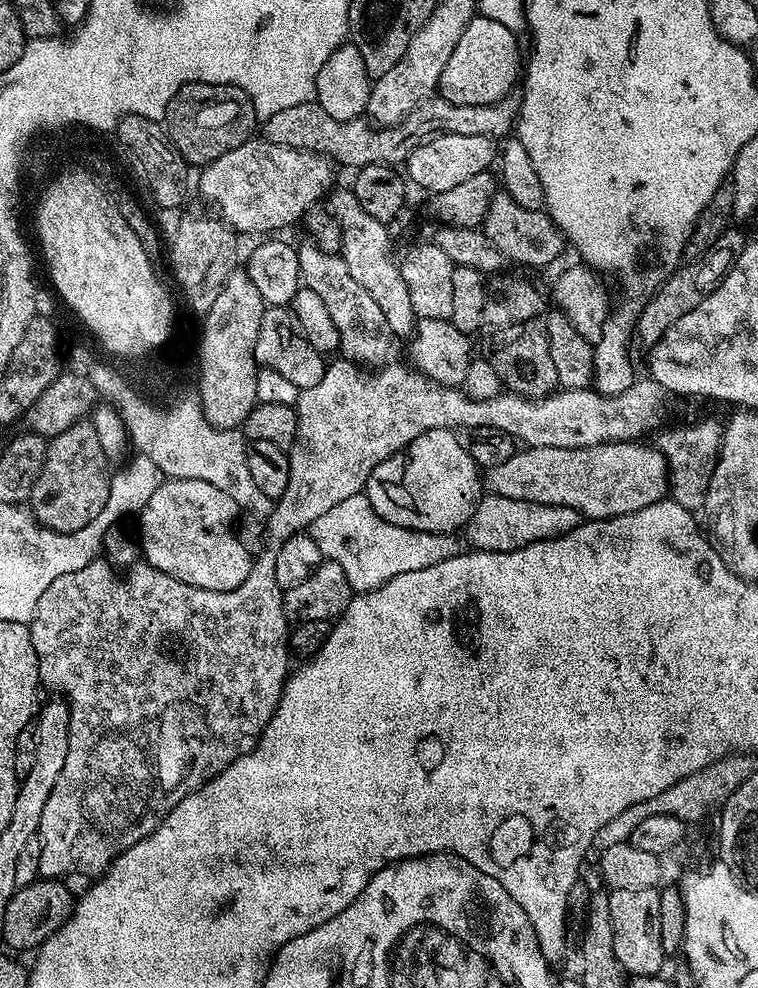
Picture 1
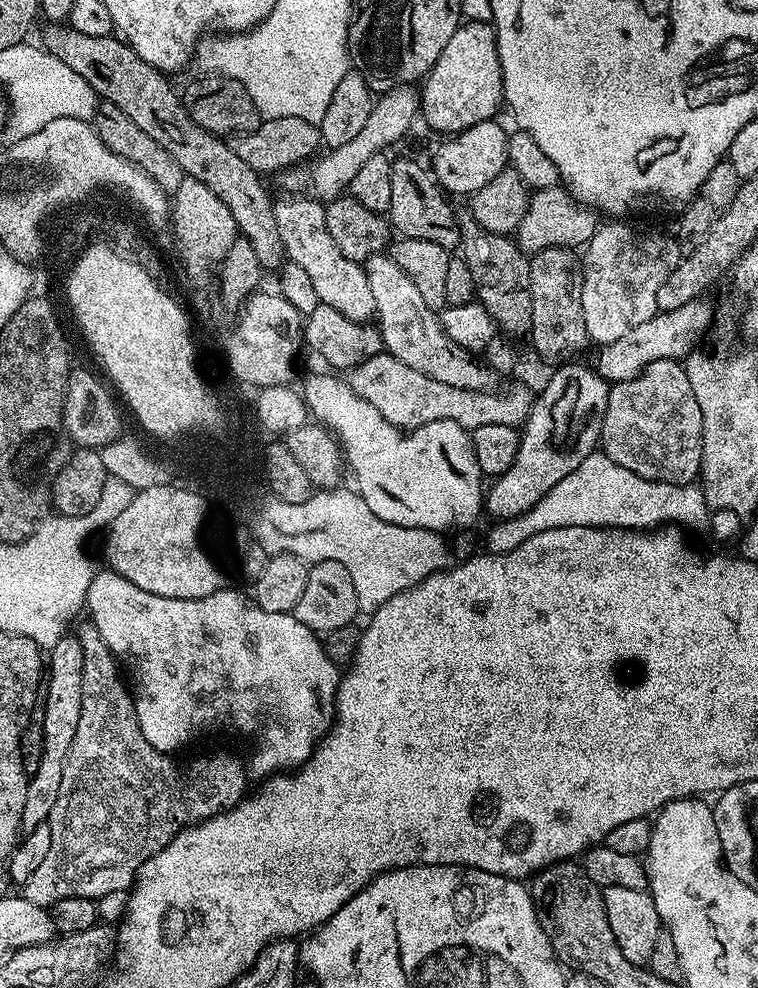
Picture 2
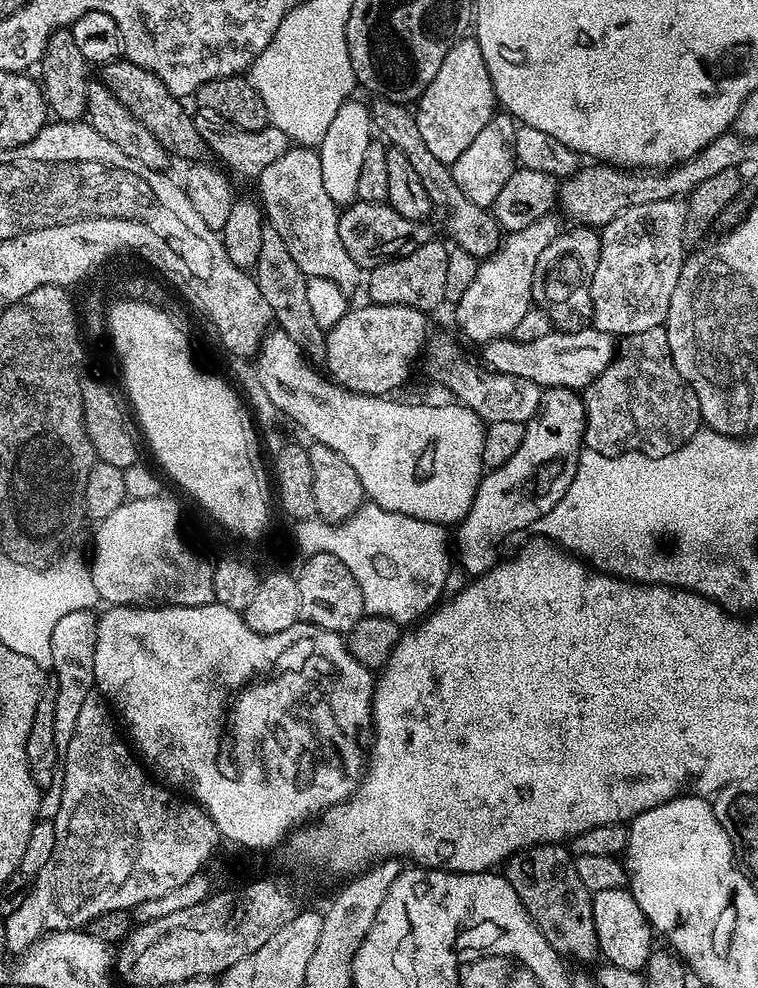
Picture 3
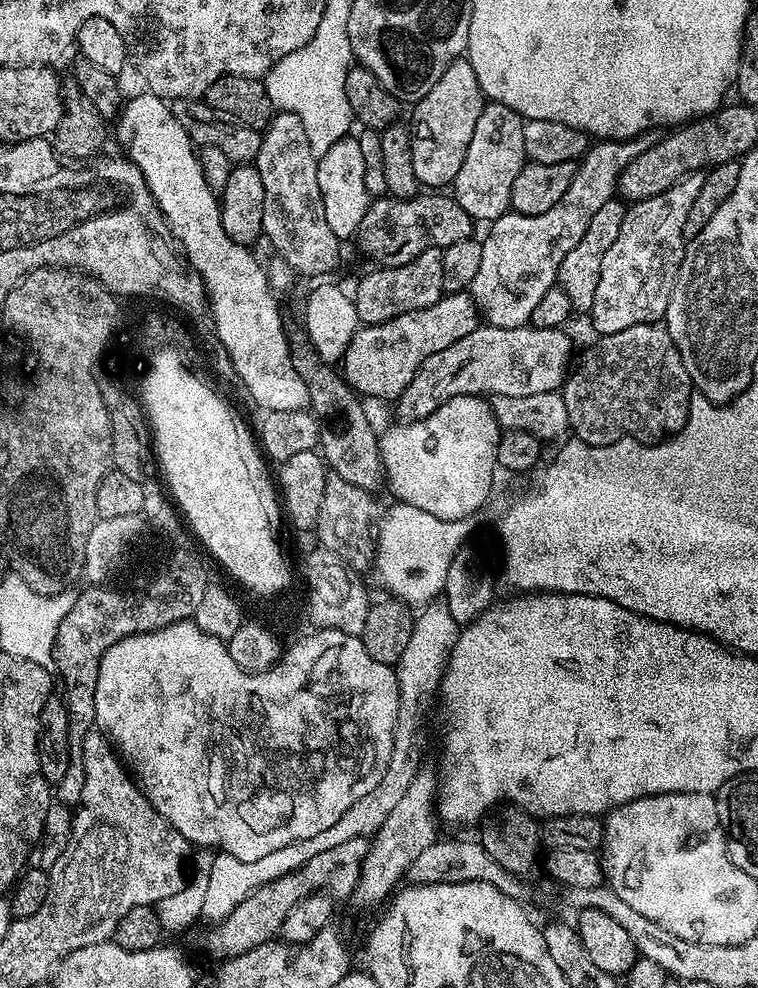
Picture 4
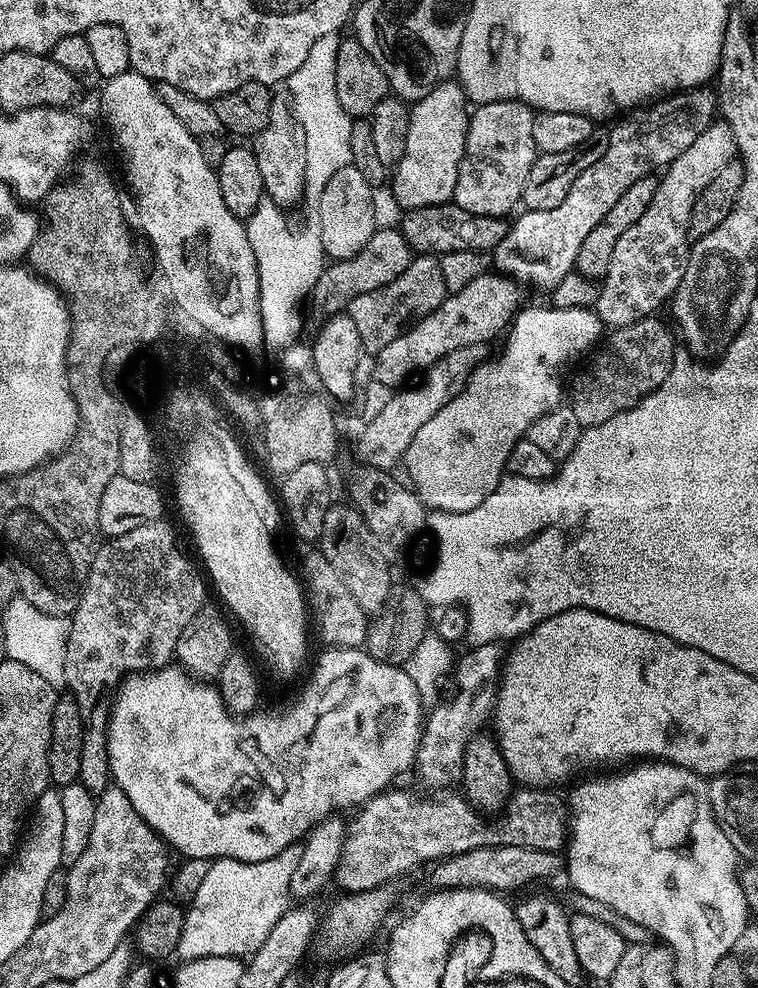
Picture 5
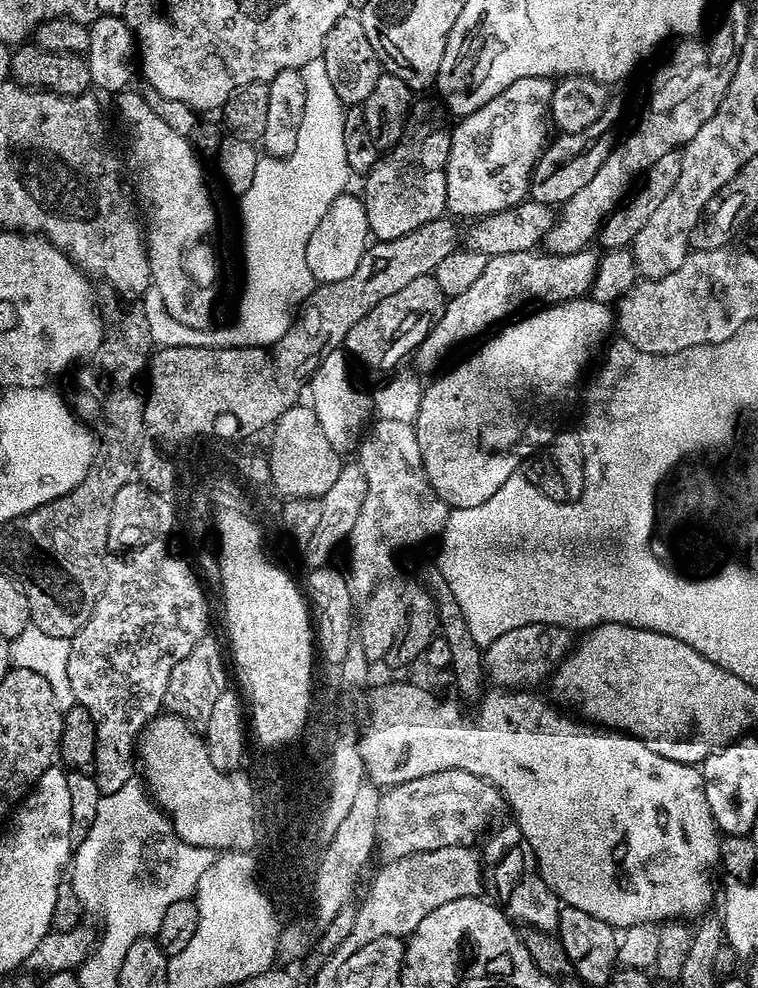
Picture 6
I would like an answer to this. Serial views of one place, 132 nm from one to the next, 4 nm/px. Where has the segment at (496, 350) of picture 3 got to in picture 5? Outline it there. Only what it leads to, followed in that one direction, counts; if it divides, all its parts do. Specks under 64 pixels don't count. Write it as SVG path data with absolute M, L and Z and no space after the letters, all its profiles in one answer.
M471 344L458 350L450 350L450 354L446 354L426 369L415 381L417 384L413 388L404 386L393 391L390 402L383 407L379 415L366 421L363 425L365 428L356 440L356 456L361 460L360 464L383 470L392 470L395 464L399 465L408 452L414 434L418 434L418 430L422 430L422 426L426 426L426 422L430 422L430 418L434 418L434 414L438 414L438 410L442 410L446 402L464 391L472 371L486 358L484 351L486 348L483 344Z

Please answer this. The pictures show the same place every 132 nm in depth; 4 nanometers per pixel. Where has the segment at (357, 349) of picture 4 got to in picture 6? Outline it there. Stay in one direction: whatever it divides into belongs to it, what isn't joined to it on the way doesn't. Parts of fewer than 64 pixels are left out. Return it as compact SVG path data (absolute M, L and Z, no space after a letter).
M586 247L572 254L554 254L547 250L533 250L518 254L490 256L486 262L486 270L482 270L482 275L465 292L451 297L445 303L444 312L436 319L436 324L430 330L430 334L422 338L422 342L414 353L415 371L420 374L432 371L435 373L445 363L443 360L459 344L483 337L489 330L507 321L513 315L511 312L515 308L527 309L537 302L551 306L567 300L581 299L589 291L593 274L596 272L598 256L592 251L591 247Z

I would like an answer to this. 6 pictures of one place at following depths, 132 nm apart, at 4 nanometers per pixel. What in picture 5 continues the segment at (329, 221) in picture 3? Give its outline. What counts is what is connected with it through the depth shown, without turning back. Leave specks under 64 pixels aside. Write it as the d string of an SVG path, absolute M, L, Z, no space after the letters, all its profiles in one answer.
M287 91L272 92L270 118L260 135L255 137L254 151L258 158L258 170L262 174L264 195L267 199L281 206L296 204L300 199L305 199L306 130L302 130L302 122L298 122L298 114L292 109L292 97Z

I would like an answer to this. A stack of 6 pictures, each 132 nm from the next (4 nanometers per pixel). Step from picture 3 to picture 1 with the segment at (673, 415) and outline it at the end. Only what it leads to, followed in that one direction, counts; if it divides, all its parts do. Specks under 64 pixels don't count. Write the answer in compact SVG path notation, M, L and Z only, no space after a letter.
M719 419L717 421L696 420L693 424L680 424L677 428L666 428L659 433L661 436L654 440L654 444L660 449L668 464L671 499L678 501L687 512L699 513L706 502L706 490L710 490L710 478L714 474L716 456L720 453L721 421Z

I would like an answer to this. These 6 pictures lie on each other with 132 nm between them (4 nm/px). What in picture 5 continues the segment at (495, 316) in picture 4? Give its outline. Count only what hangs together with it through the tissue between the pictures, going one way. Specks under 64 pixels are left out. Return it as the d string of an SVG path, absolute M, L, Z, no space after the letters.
M701 86L690 88L665 95L647 106L637 107L629 111L623 118L617 119L613 128L608 132L608 145L606 154L594 162L594 166L589 166L582 174L578 174L574 186L570 186L570 194L562 198L562 203L554 206L554 210L534 210L533 212L521 211L521 216L511 221L506 238L498 242L498 246L491 253L490 260L494 265L495 271L512 277L517 284L527 286L533 284L536 288L551 290L566 278L566 274L574 271L578 249L582 247L582 242L590 235L590 230L606 218L606 210L611 210L614 202L638 182L638 178L659 173L682 154L682 150L687 150L698 138L717 119L718 116L718 96L711 87Z

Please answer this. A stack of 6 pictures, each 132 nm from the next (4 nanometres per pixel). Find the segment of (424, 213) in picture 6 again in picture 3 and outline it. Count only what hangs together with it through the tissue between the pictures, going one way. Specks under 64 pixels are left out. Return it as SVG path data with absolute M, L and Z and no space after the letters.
M462 38L442 58L442 66L430 86L414 104L418 131L426 142L430 154L438 162L451 166L478 138L478 133L487 126L498 111L498 101L490 70L486 70L486 58L482 58L482 46L474 38Z

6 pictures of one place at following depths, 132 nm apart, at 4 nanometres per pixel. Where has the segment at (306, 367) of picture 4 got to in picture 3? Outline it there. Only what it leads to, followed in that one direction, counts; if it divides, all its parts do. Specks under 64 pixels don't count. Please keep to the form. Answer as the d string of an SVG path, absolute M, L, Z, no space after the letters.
M265 226L262 230L262 251L258 253L256 259L254 279L262 298L265 298L266 304L271 308L277 327L289 334L290 338L303 349L311 363L323 363L327 333L325 329L318 326L314 314L311 313L306 291L309 277L305 276L298 262L290 258L290 250L286 250L286 242L282 242L278 230L274 230L271 226Z

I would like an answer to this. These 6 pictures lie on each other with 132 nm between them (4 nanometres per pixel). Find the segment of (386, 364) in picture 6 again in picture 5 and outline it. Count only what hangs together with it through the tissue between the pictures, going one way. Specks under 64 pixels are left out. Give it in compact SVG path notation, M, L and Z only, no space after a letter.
M432 254L413 255L410 266L398 274L386 286L378 286L378 290L370 290L370 294L358 294L348 304L346 315L354 322L358 330L358 338L369 353L375 354L389 342L394 342L404 329L421 320L426 314L438 310L450 293L446 290L446 281L442 278L442 266L439 259Z

